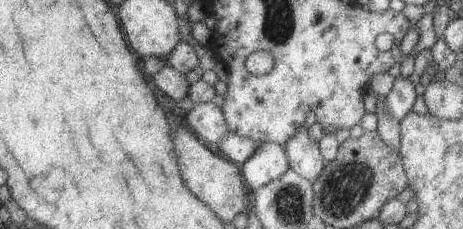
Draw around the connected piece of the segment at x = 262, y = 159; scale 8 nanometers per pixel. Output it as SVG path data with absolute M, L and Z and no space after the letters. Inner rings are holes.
M263 142L240 167L248 190L257 191L267 183L279 180L289 169L285 147L274 142Z

